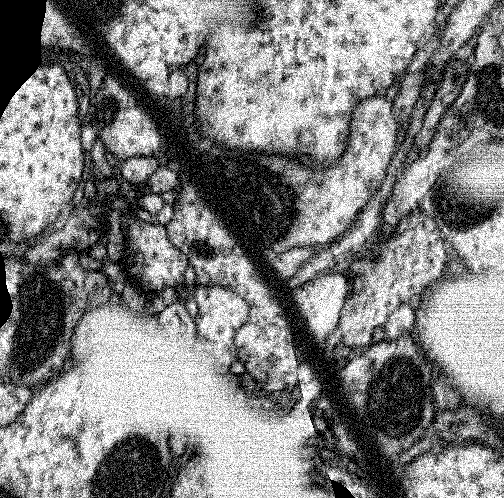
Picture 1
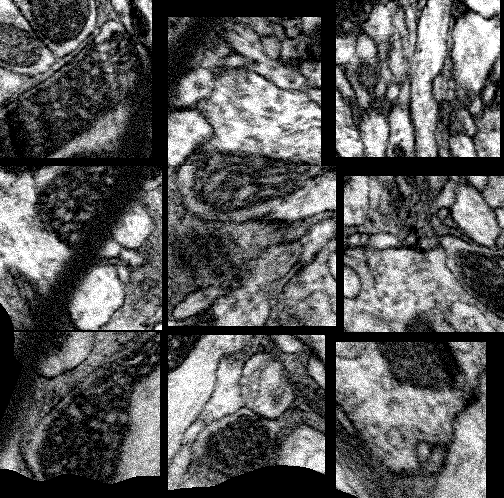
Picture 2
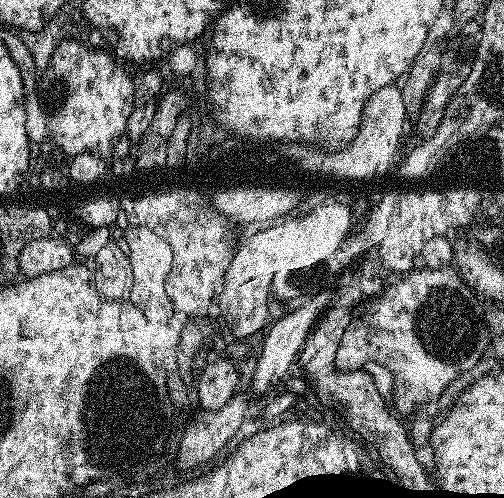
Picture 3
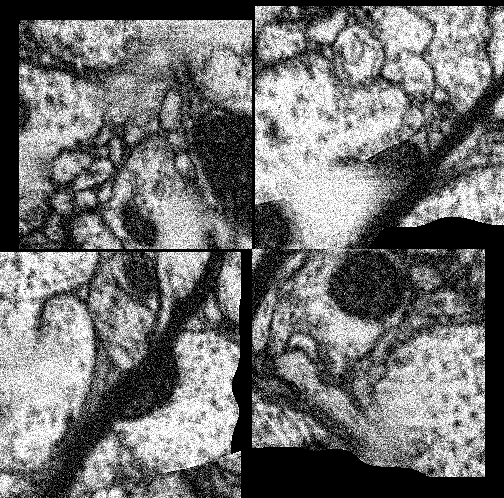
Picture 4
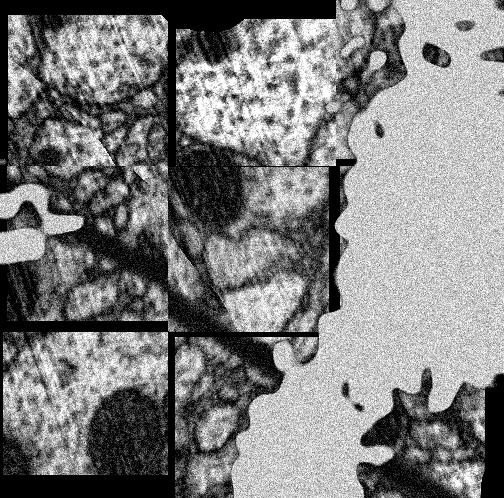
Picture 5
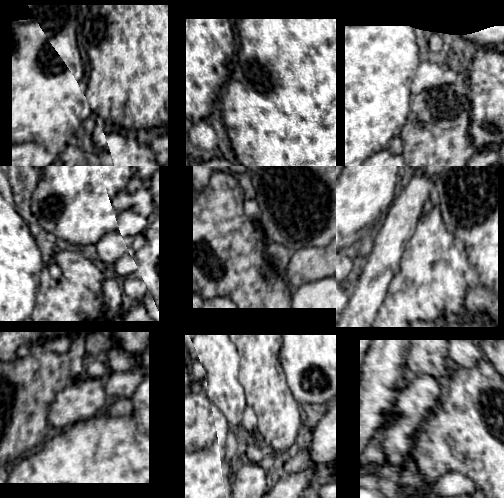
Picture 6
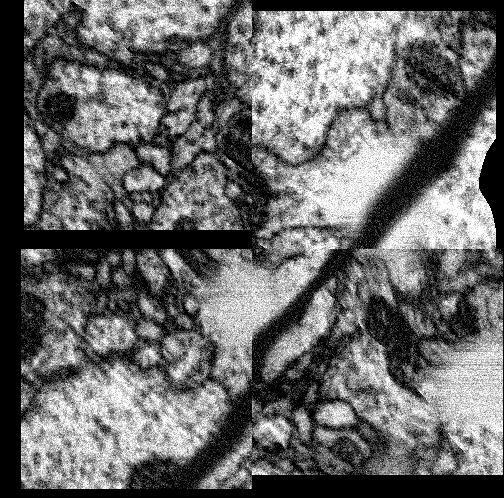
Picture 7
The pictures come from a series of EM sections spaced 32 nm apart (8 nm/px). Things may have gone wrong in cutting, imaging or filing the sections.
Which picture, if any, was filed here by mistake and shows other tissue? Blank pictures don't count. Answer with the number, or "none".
2

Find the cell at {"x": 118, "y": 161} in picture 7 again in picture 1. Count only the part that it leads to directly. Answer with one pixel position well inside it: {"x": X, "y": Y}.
{"x": 137, "y": 170}

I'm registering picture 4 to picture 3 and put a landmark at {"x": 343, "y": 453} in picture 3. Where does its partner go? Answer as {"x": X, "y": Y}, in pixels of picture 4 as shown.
{"x": 297, "y": 428}

